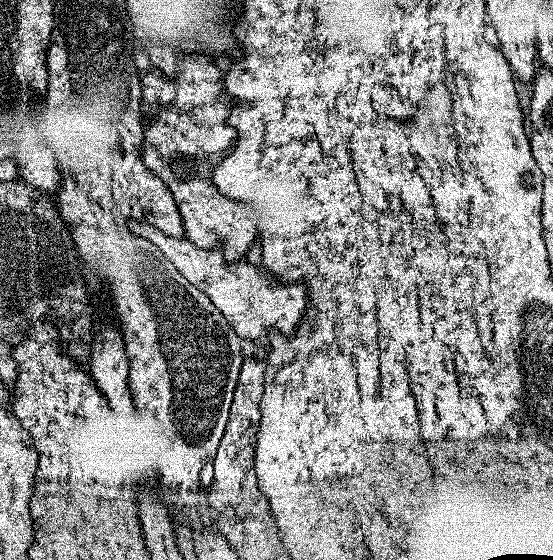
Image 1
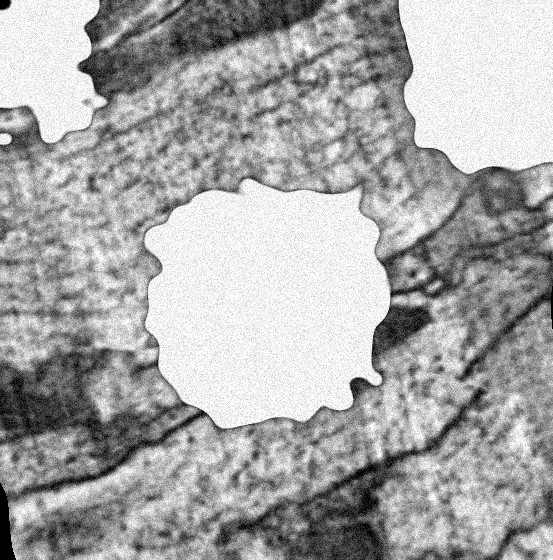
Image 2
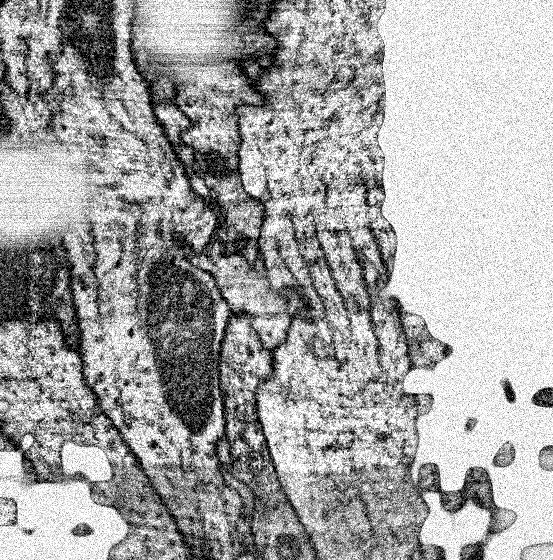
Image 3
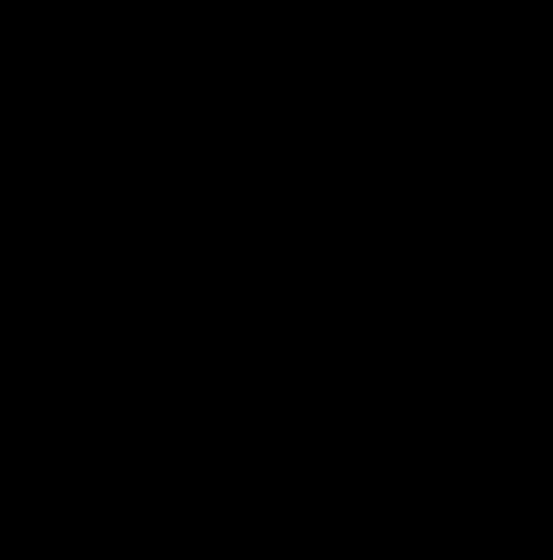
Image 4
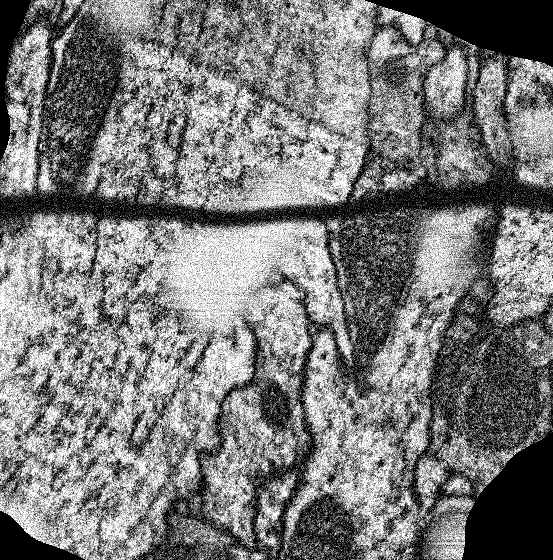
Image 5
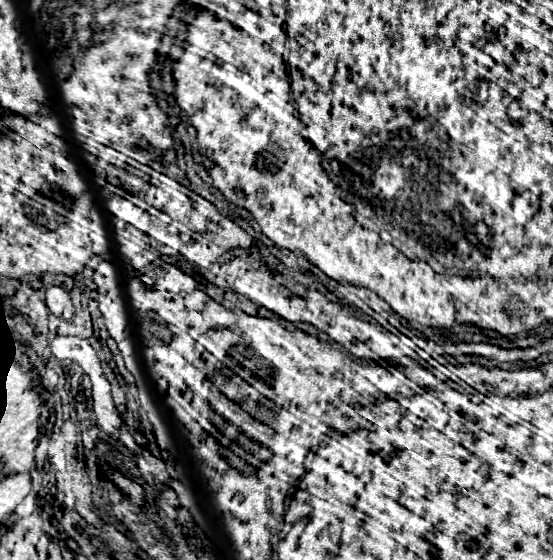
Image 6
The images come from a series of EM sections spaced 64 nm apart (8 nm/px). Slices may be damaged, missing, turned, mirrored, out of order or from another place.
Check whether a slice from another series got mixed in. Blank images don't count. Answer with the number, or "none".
6

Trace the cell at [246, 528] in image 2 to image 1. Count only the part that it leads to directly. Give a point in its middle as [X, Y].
[6, 171]

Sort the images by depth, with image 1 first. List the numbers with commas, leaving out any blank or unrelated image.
1, 5, 3, 2

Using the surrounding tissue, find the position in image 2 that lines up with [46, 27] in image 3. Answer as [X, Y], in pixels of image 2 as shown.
[111, 558]

